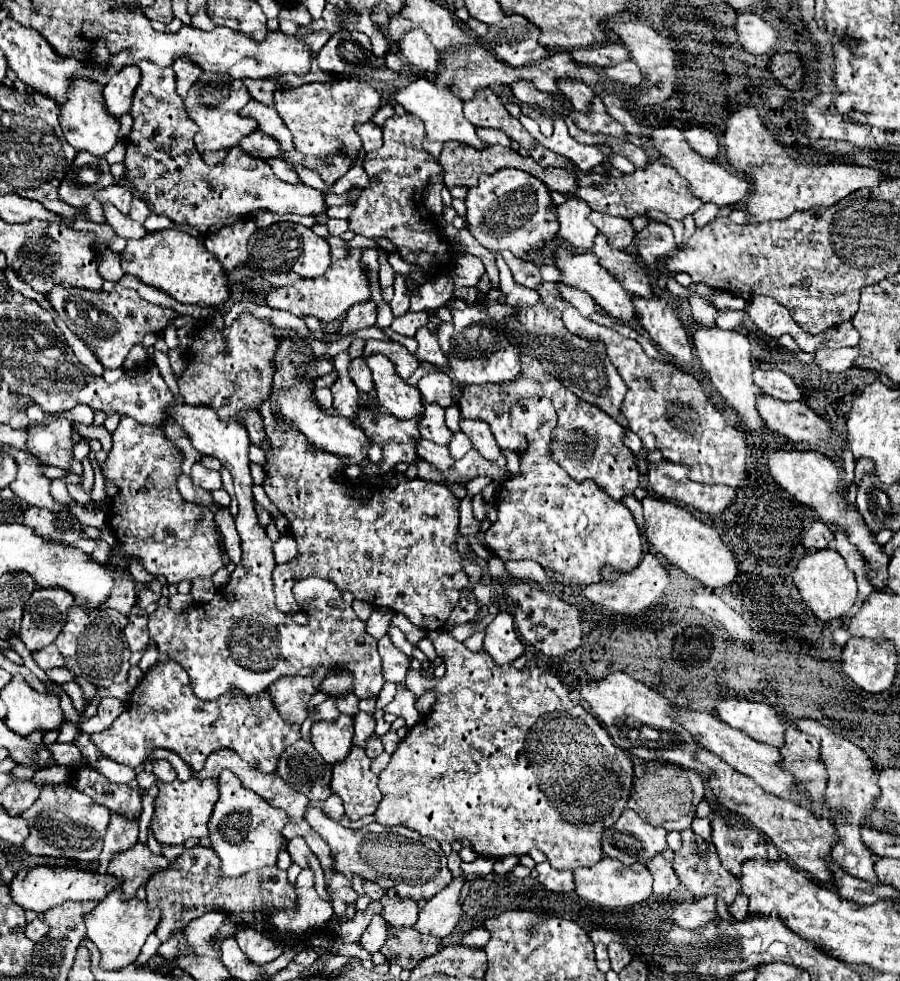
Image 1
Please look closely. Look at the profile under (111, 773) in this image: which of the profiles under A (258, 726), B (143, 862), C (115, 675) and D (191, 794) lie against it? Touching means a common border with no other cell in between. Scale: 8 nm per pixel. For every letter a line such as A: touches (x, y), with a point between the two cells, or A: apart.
A: touches (118, 762)
B: apart
C: apart
D: apart

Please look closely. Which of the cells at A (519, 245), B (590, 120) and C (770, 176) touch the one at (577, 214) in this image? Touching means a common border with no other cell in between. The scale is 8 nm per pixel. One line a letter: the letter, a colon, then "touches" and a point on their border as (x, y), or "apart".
A: touches (557, 220)
B: apart
C: apart

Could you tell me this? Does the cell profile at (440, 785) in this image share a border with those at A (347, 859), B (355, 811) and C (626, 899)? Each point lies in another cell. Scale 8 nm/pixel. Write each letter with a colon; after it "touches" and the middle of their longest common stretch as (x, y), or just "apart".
A: touches (409, 828)
B: touches (381, 794)
C: touches (589, 866)

